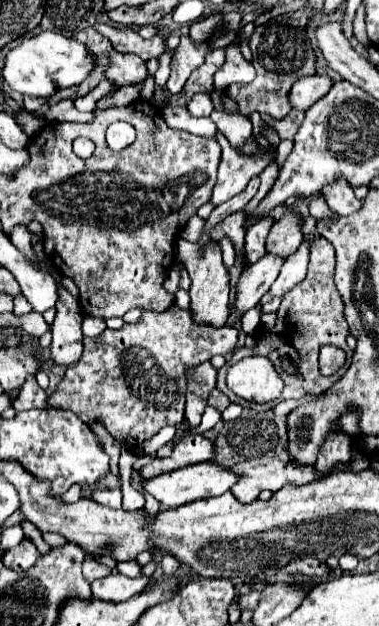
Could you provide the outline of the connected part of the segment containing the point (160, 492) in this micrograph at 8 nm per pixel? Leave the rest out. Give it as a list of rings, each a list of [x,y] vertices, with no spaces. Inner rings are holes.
[[[202,462],[202,464],[178,468],[174,472],[164,472],[164,474],[158,474],[158,476],[150,478],[150,480],[144,480],[142,488],[150,496],[154,496],[160,504],[164,504],[166,508],[178,508],[178,506],[190,504],[194,500],[202,500],[202,498],[224,494],[226,490],[230,490],[234,480],[236,480],[236,476],[232,476],[232,472],[228,468],[214,466],[212,462]]]

